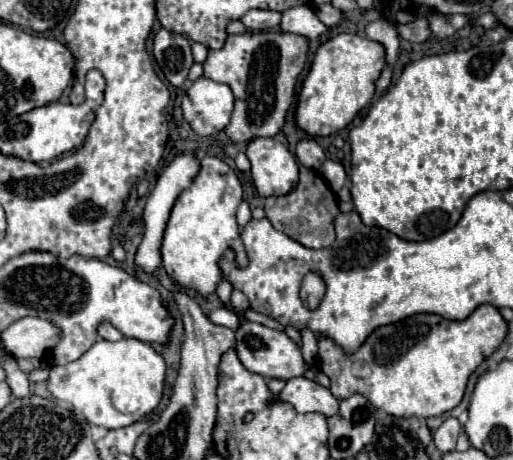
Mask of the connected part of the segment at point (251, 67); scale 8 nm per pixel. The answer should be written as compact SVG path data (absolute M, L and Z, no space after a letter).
M249 31L243 35L229 35L219 51L209 51L209 57L203 63L203 75L229 85L235 95L235 111L225 129L233 143L247 143L253 137L273 137L281 131L305 61L307 39L281 31Z

